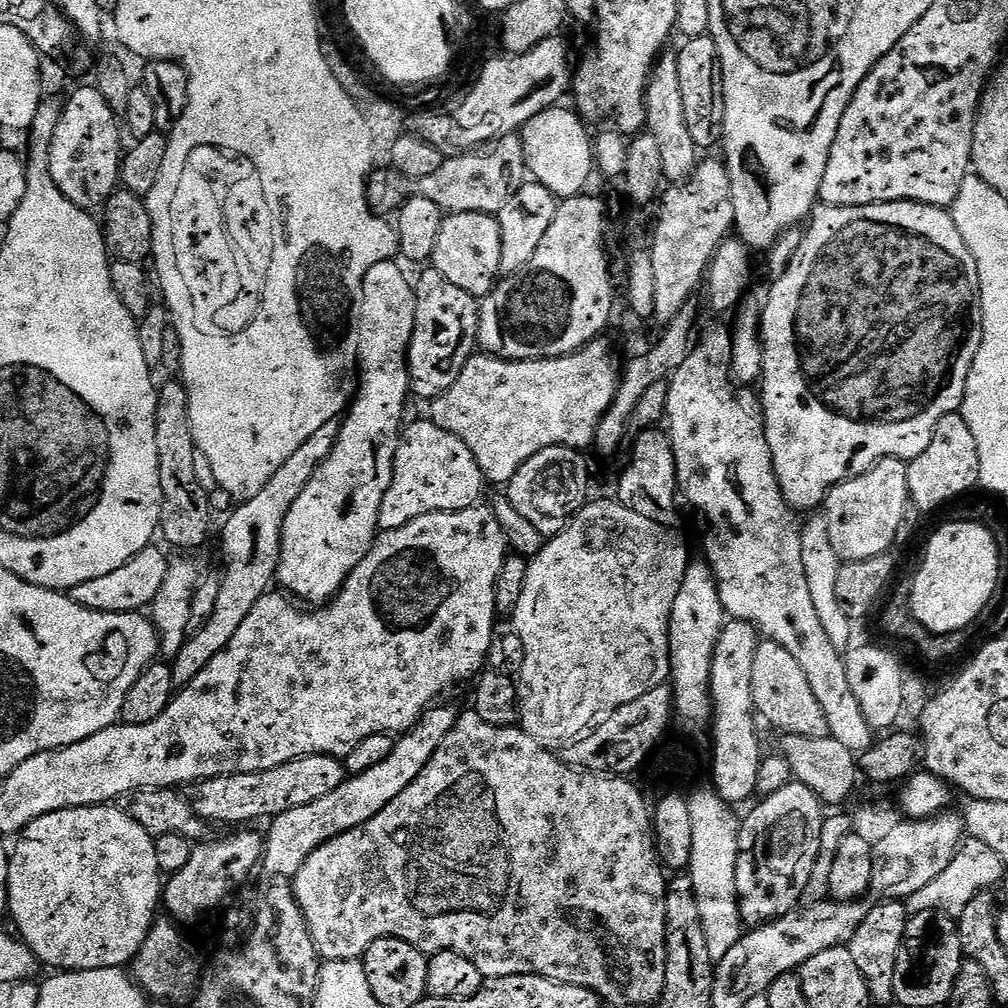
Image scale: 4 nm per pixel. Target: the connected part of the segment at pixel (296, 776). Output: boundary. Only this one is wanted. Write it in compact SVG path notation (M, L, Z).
M301 756L282 766L274 766L270 770L261 772L239 772L233 776L215 776L209 780L197 780L196 783L187 785L186 799L192 807L192 815L199 816L205 822L213 820L216 824L236 824L232 826L244 826L247 820L256 820L259 816L273 818L284 811L295 807L306 806L314 799L337 790L346 779L346 768L335 756Z

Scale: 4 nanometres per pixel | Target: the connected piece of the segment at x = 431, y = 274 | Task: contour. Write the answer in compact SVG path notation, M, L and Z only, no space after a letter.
M427 270L414 284L416 317L412 327L412 340L408 343L406 367L411 380L410 388L425 398L441 396L452 385L462 366L468 361L470 349L464 345L463 320L475 321L478 304L473 293L454 286L441 272Z

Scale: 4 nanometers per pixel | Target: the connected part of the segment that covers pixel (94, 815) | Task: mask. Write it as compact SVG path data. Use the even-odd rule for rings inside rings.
M111 803L92 804L89 808L67 808L66 810L58 810L57 812L47 812L44 816L39 816L33 824L28 825L19 837L20 845L14 848L11 853L11 863L8 865L8 910L11 919L16 919L16 924L20 927L19 935L22 937L25 945L29 949L36 951L36 956L40 960L45 960L48 964L53 964L53 969L67 970L70 972L85 972L86 970L94 970L95 968L119 968L127 965L135 957L140 949L140 945L145 938L148 937L148 930L154 923L154 915L156 904L162 900L162 880L160 884L160 876L162 877L162 869L156 850L157 841L152 833L147 832L138 821L133 820L127 811L124 812L120 808L112 808ZM48 916L52 916L52 920L56 920L56 916L68 916L68 920L80 920L80 916L92 916L92 924L96 924L96 928L92 928L92 932L88 932L88 940L84 940L84 936L80 936L80 928L76 928L76 924L52 924L52 920L48 920Z

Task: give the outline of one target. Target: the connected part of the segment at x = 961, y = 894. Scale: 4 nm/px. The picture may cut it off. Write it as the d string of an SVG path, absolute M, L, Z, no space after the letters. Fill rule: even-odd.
M965 839L957 849L950 865L929 885L906 898L909 911L914 914L922 912L942 912L947 916L959 918L966 906L975 898L977 893L985 888L992 888L1004 876L1006 865L1000 856L978 840Z

